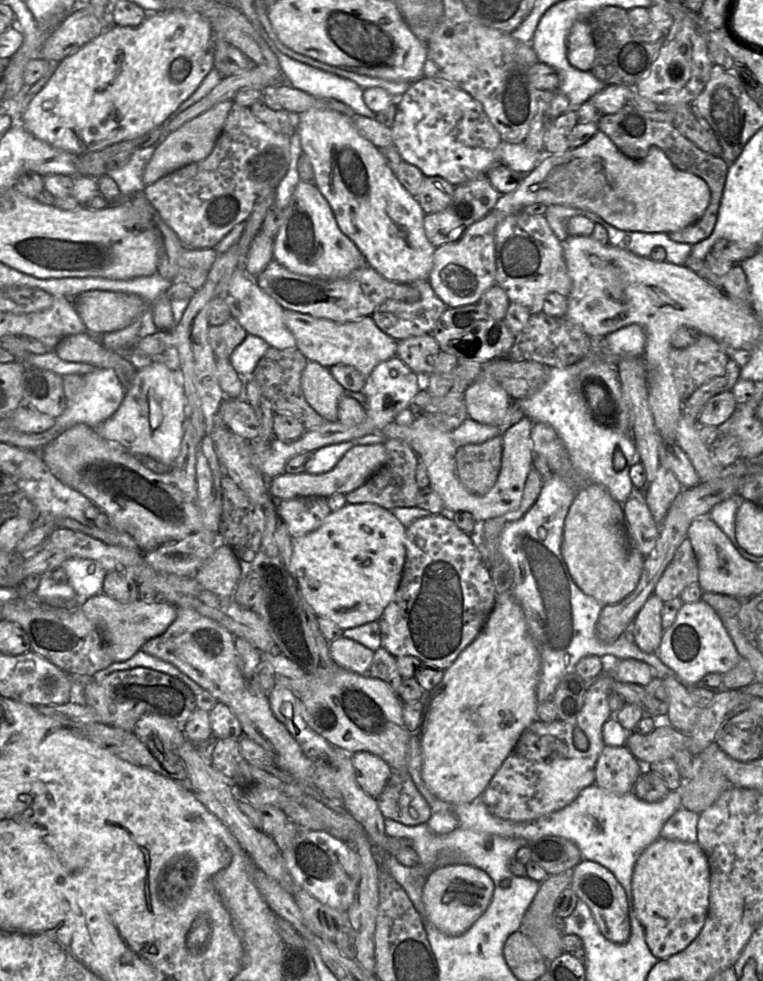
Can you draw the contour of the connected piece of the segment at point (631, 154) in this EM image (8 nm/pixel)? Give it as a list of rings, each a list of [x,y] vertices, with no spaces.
[[[626,104],[614,114],[603,115],[598,122],[598,130],[607,135],[614,145],[630,159],[641,160],[647,156],[651,149],[657,148],[668,157],[676,168],[704,180],[710,190],[710,201],[702,217],[680,231],[667,234],[675,242],[690,245],[697,244],[712,234],[729,168],[729,164],[723,158],[714,157],[704,152],[683,136],[674,126],[670,114],[665,110],[644,112]]]

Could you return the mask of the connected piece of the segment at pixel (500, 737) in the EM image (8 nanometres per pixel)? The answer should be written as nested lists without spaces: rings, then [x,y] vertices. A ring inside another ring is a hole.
[[[508,593],[497,596],[492,611],[474,641],[468,645],[448,667],[443,674],[443,678],[429,692],[425,692],[422,699],[424,703],[423,713],[419,722],[417,734],[422,750],[422,778],[427,788],[440,800],[450,804],[470,803],[482,796],[490,780],[498,771],[504,760],[509,756],[522,732],[534,721],[536,717],[537,685],[540,675],[540,656],[538,650],[528,631],[526,619],[519,603]]]

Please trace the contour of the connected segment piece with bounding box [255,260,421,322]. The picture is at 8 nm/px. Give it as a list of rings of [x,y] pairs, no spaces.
[[[273,260],[255,280],[258,286],[284,309],[335,322],[348,322],[371,316],[388,299],[415,303],[421,297],[413,284],[389,281],[368,263],[353,270],[346,277],[329,279],[291,272]]]

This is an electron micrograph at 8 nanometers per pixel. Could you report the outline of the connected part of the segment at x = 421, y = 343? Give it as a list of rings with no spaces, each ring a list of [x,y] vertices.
[[[431,333],[398,341],[397,356],[414,373],[426,377],[432,374],[434,356],[440,351],[439,344]]]

